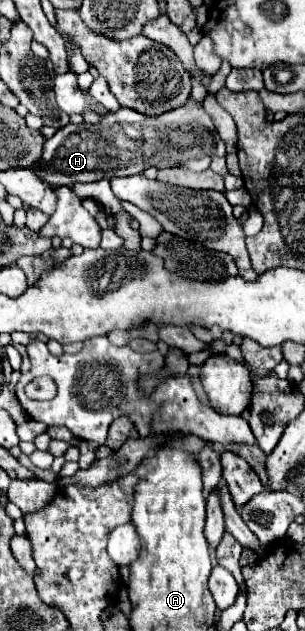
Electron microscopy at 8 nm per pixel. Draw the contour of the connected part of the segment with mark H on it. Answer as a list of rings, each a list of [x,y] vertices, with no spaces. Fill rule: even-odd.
[[[190,99],[184,107],[168,111],[158,117],[148,117],[132,109],[118,109],[106,113],[96,125],[68,123],[52,139],[44,143],[42,161],[34,167],[36,175],[52,183],[52,187],[88,183],[124,175],[142,173],[148,167],[186,167],[190,171],[208,169],[212,157],[226,155],[226,145],[220,139],[212,119],[206,115],[202,103]],[[124,131],[138,131],[138,141],[126,139]],[[112,135],[122,135],[122,147],[116,147]]]

